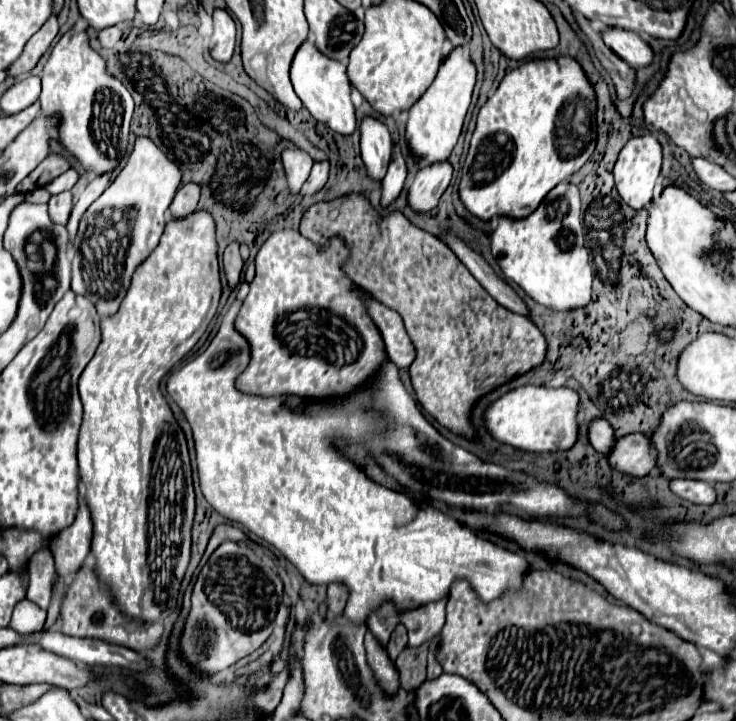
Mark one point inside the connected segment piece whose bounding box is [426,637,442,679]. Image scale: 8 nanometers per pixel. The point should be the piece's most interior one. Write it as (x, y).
(434, 669)

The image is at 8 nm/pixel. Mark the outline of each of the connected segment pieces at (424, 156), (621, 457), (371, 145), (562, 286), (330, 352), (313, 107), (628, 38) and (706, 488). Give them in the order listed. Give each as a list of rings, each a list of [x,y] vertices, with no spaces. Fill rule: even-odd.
[[[460,47],[460,51],[452,51],[446,57],[444,65],[440,65],[440,71],[434,83],[410,109],[410,117],[406,123],[406,141],[408,141],[410,153],[414,155],[414,159],[418,159],[420,167],[428,167],[448,159],[460,137],[462,123],[470,105],[472,89],[476,83],[476,69],[470,61],[466,61],[464,53],[466,49]]]
[[[642,433],[618,437],[606,459],[612,469],[634,477],[644,477],[656,467],[656,451],[652,451],[648,437]]]
[[[366,117],[360,123],[360,149],[362,149],[362,161],[366,167],[366,175],[372,181],[384,179],[384,171],[388,169],[388,163],[392,159],[392,139],[386,129],[376,119]]]
[[[560,183],[526,219],[500,219],[490,247],[506,281],[518,285],[534,303],[560,313],[586,307],[592,297],[592,267],[584,235],[578,187]]]
[[[282,229],[268,237],[262,249],[256,255],[256,277],[250,283],[250,293],[244,299],[240,315],[236,319],[236,329],[252,343],[252,363],[250,369],[238,377],[238,387],[244,393],[258,395],[300,395],[300,397],[324,397],[352,391],[376,371],[384,359],[384,343],[378,327],[368,317],[356,285],[344,275],[342,263],[346,261],[348,251],[340,239],[332,239],[324,247],[308,243],[298,231]],[[322,309],[324,321],[310,321],[298,317],[292,321],[292,315],[306,311],[308,317]]]
[[[308,41],[300,51],[296,53],[296,59],[292,61],[292,85],[296,95],[300,97],[304,109],[322,125],[330,127],[338,135],[352,135],[356,131],[356,117],[354,117],[354,107],[350,101],[350,83],[346,77],[346,67],[342,63],[336,63],[332,59],[324,59],[320,51]]]
[[[610,27],[602,31],[602,41],[630,67],[646,67],[652,61],[652,49],[634,31]]]
[[[674,479],[670,481],[672,493],[678,497],[696,503],[696,505],[712,505],[716,501],[716,491],[712,485],[704,481],[690,481],[690,479]]]

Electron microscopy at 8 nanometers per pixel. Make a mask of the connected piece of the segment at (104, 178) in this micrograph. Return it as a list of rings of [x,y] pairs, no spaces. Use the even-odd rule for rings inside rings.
[[[103,173],[94,178],[86,187],[85,191],[76,199],[74,207],[72,207],[72,213],[70,213],[70,219],[66,223],[66,229],[68,229],[68,241],[72,243],[74,237],[76,237],[76,231],[78,231],[78,223],[80,223],[80,217],[82,217],[88,207],[105,191],[110,183],[108,173]]]

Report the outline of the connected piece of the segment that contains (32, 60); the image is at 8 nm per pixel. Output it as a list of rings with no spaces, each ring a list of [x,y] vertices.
[[[50,17],[48,23],[44,23],[44,27],[36,35],[32,35],[32,39],[26,43],[22,55],[12,63],[12,67],[8,67],[6,73],[12,75],[12,77],[18,77],[22,73],[32,71],[36,67],[38,59],[50,47],[50,43],[56,37],[56,33],[58,33],[58,21],[56,21],[56,17]]]

